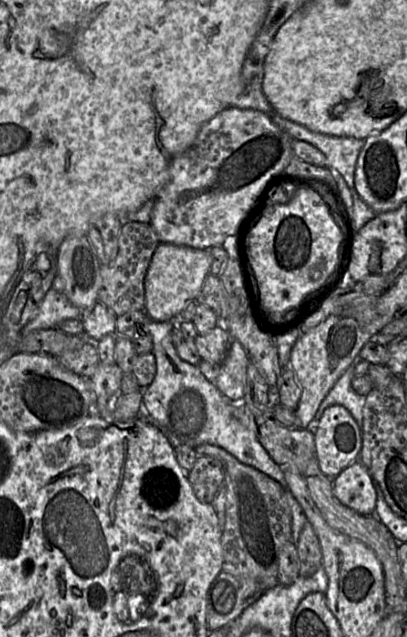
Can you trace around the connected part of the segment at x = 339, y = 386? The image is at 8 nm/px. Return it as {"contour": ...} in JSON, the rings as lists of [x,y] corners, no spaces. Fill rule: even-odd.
{"contour":[[[354,364],[336,381],[319,406],[315,417],[320,417],[323,411],[332,405],[342,405],[352,414],[362,430],[363,407],[366,396],[359,395],[352,387],[351,383],[355,377],[353,367]]]}

